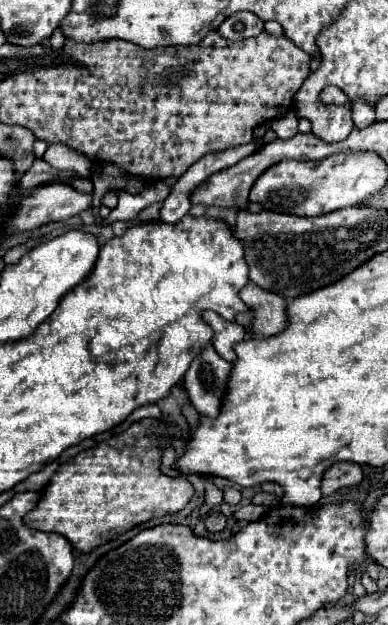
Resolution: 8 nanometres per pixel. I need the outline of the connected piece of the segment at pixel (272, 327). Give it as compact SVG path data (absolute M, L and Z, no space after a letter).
M252 282L240 292L240 296L256 312L256 320L252 322L254 332L264 336L274 336L286 330L288 310L286 310L286 300L282 296L266 292Z

